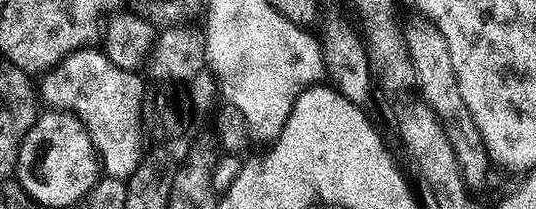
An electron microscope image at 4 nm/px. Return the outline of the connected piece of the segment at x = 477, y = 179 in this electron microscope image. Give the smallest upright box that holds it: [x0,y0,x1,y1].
[404,16,488,192]

